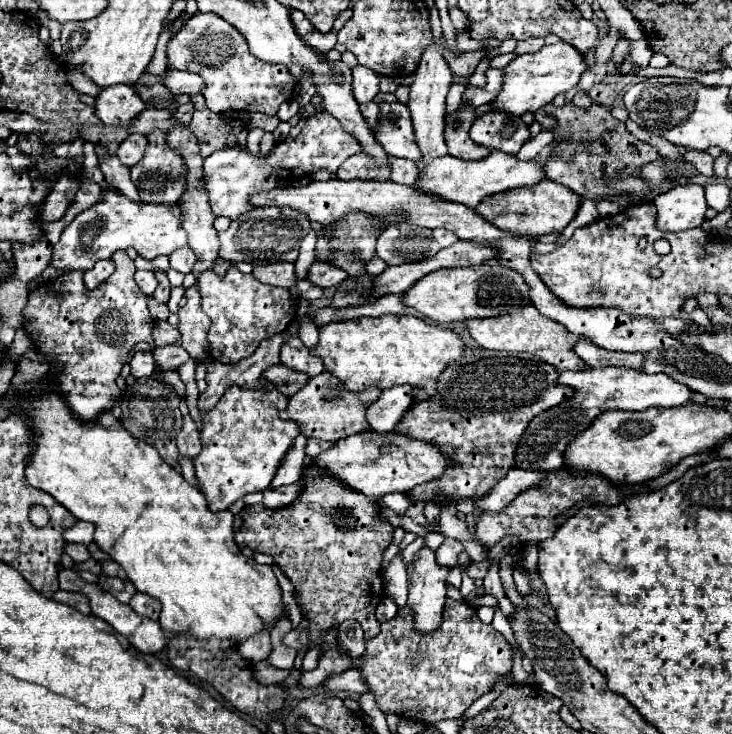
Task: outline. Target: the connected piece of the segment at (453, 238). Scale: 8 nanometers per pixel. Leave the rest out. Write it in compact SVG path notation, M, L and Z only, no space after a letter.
M433 229L433 237L439 243L439 247L449 247L451 243L459 241L459 237L453 231L447 231L447 229Z

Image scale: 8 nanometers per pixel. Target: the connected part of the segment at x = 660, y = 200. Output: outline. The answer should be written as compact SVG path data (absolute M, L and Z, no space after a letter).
M675 185L671 191L653 199L657 207L657 227L661 231L687 231L705 221L707 201L701 185Z

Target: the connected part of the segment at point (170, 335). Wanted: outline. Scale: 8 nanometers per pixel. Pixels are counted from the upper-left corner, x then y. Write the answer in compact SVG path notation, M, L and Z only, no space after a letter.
M156 327L153 330L152 337L156 347L163 347L168 344L182 344L180 333L172 327Z

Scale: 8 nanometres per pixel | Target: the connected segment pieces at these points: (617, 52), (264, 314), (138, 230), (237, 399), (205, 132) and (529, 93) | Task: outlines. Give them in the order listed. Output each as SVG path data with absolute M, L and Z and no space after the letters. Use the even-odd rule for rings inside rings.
M623 37L623 39L619 39L617 41L617 45L615 45L615 49L613 49L613 61L617 63L617 67L623 63L623 57L629 53L629 39L627 37Z
M229 267L225 275L219 275L215 269L203 271L197 289L203 297L203 311L211 317L211 329L207 333L209 355L225 365L235 365L249 357L263 339L285 331L295 321L295 299L289 289L263 285L237 267Z
M85 143L85 161L83 161L83 177L91 183L97 183L101 187L101 201L95 203L93 207L85 209L79 213L63 231L59 243L53 247L53 259L49 267L57 269L59 273L65 271L87 271L95 265L99 259L109 259L113 251L117 249L127 249L133 247L141 257L153 259L159 255L171 255L179 247L185 245L185 231L181 227L181 213L179 207L159 207L159 205L149 205L149 203L135 203L121 195L119 191L111 189L105 183L105 177L99 169L97 153L93 145ZM91 233L91 241L83 241L83 235Z
M261 379L261 385L265 389L243 389L231 385L221 401L203 415L203 449L193 467L211 511L229 509L229 505L243 495L267 489L285 455L291 451L295 437L301 435L299 423L283 421L279 417L287 407L289 397L279 393L277 387L265 379Z
M191 95L191 101L195 103L195 113L189 129L195 133L201 155L207 157L209 153L225 147L225 145L241 145L245 147L247 139L247 127L233 121L225 113L215 113L205 105L203 95Z
M555 43L555 45L545 45L543 49L535 51L535 53L525 53L519 55L515 61L511 61L505 67L505 83L503 89L499 93L499 97L493 101L493 107L499 111L507 111L511 115L521 117L523 113L531 111L535 113L539 107L545 107L547 103L551 103L555 99L555 95L559 93L567 93L569 89L573 89L579 79L581 73L587 71L587 61L583 55L579 55L579 51L575 51L575 47L571 47L569 43Z

